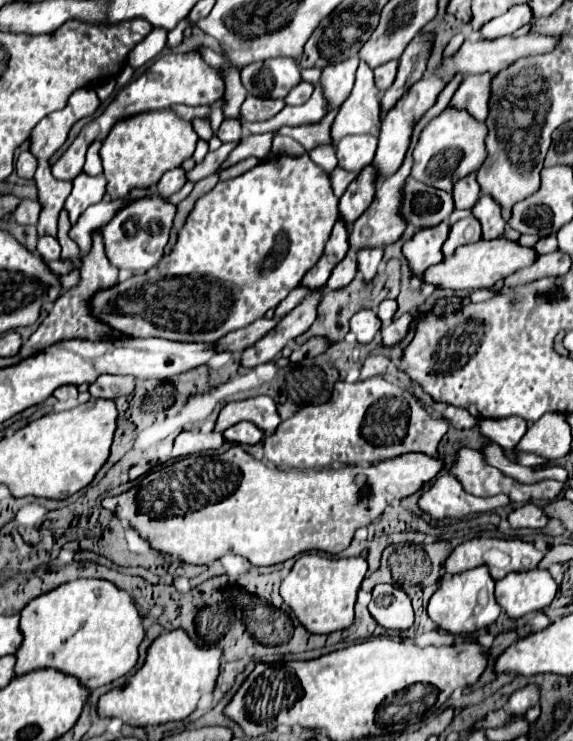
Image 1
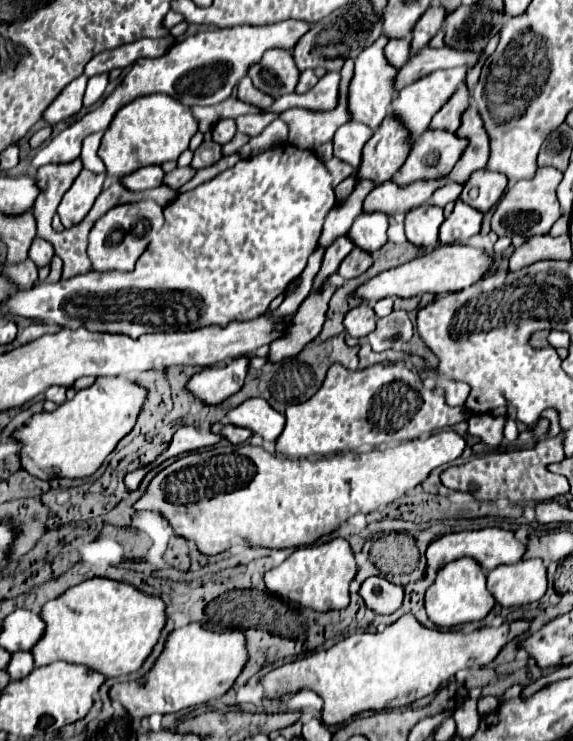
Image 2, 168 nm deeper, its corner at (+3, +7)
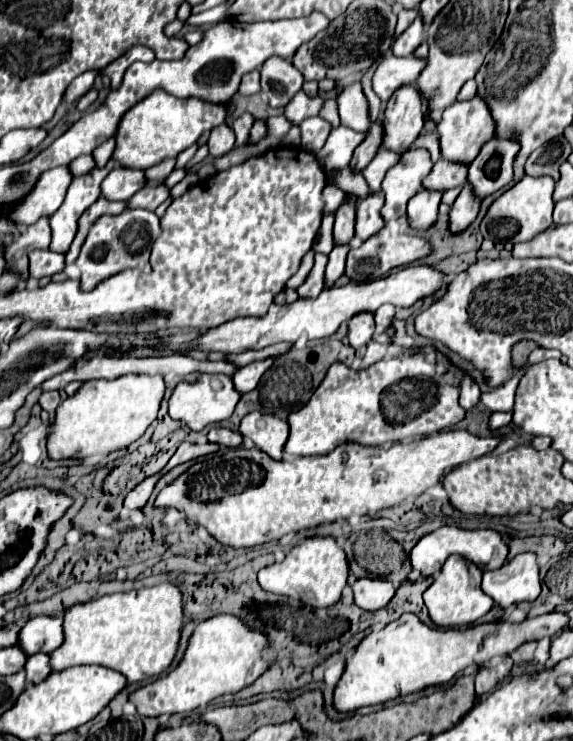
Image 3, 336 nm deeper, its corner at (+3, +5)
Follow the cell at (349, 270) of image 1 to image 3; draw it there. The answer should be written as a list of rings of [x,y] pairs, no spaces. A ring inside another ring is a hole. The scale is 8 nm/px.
[[[384,226],[378,234],[374,234],[374,238],[368,238],[358,248],[352,248],[348,252],[346,274],[354,282],[370,282],[370,280],[384,278],[386,274],[390,274],[392,268],[408,266],[408,264],[412,264],[420,258],[426,258],[430,254],[432,254],[432,246],[428,244],[428,240],[424,240],[420,236],[410,236],[410,234],[392,234],[390,228]]]

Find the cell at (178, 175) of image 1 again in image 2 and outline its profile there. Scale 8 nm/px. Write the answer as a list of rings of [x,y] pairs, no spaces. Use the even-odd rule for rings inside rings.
[[[140,168],[138,172],[134,172],[132,176],[122,178],[120,182],[128,188],[128,190],[148,190],[148,188],[158,188],[164,180],[164,170],[158,168]]]

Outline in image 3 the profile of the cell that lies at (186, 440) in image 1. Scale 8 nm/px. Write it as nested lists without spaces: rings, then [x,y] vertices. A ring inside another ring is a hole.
[[[182,442],[180,448],[176,450],[176,454],[170,458],[170,462],[166,466],[178,466],[178,464],[184,464],[184,462],[190,462],[190,460],[196,460],[200,456],[206,456],[206,454],[212,454],[216,452],[220,446],[218,444],[188,444],[188,442]]]

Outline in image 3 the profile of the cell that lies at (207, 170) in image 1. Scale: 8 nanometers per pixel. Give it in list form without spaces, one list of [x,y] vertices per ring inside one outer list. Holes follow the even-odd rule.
[[[164,184],[156,188],[142,188],[138,190],[138,194],[134,194],[134,198],[128,200],[128,208],[142,208],[154,212],[166,198],[168,198],[168,188]]]

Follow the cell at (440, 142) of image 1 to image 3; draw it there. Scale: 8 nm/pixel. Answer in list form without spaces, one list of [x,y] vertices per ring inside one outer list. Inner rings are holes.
[[[408,150],[400,162],[392,166],[382,182],[386,202],[382,206],[382,220],[396,220],[406,214],[408,200],[422,188],[422,180],[432,170],[432,160],[426,150]]]

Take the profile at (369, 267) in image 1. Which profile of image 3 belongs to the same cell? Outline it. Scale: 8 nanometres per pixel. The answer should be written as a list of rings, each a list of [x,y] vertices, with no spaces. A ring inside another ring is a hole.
[[[370,192],[366,198],[362,198],[358,202],[358,208],[356,208],[356,236],[360,240],[368,240],[370,236],[374,236],[384,226],[384,220],[380,216],[382,202],[384,202],[382,192]]]

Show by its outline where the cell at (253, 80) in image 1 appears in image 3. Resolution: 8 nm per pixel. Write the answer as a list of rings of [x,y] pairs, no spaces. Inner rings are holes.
[[[270,58],[264,62],[262,70],[262,94],[268,98],[272,108],[286,106],[286,102],[302,88],[302,74],[290,60]]]

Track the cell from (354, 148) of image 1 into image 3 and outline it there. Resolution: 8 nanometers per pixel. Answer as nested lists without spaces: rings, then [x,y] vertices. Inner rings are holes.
[[[346,126],[332,128],[324,148],[320,152],[316,152],[314,156],[318,158],[320,166],[326,172],[336,170],[336,168],[346,168],[350,164],[354,148],[362,142],[364,136],[366,136],[364,132],[356,132],[356,130],[350,130]]]

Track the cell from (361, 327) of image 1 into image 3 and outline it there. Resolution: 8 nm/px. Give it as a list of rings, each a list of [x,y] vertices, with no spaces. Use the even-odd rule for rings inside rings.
[[[360,312],[348,322],[348,340],[350,346],[360,350],[374,336],[374,316],[370,312]]]

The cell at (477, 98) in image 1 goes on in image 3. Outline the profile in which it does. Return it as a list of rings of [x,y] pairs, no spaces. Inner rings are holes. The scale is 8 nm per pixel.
[[[428,120],[426,122],[426,130],[428,134],[426,136],[420,136],[418,140],[414,140],[414,146],[410,146],[412,150],[414,148],[424,148],[430,152],[430,158],[434,158],[434,162],[440,158],[440,148],[438,148],[438,138],[434,138],[434,120]]]

